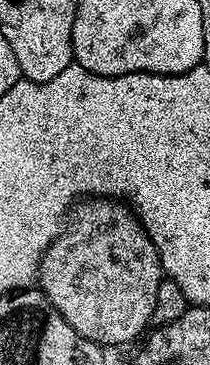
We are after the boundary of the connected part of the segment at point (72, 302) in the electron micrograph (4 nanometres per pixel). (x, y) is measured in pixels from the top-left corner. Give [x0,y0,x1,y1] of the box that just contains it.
[36,197,163,349]

